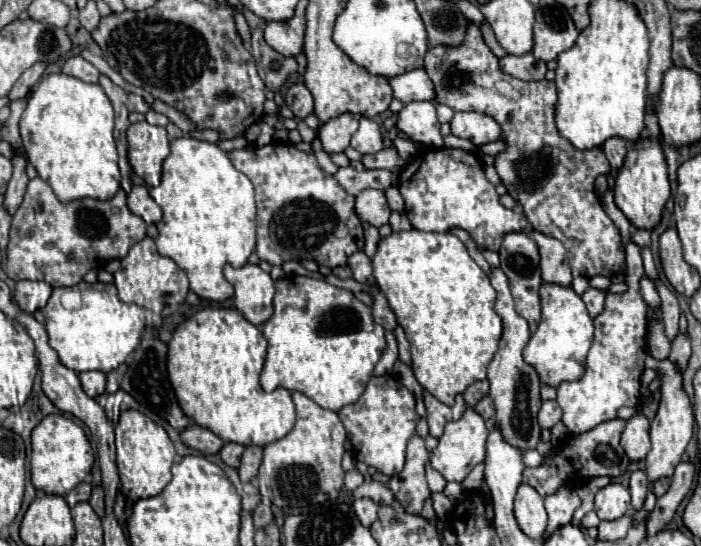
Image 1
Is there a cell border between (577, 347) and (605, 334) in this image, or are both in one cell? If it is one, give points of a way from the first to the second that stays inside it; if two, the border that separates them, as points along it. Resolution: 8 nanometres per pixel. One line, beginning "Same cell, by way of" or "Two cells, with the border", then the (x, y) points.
Two cells, with the border (557, 388), (560, 383), (577, 381), (584, 374), (587, 354), (594, 338), (595, 327), (593, 318)

